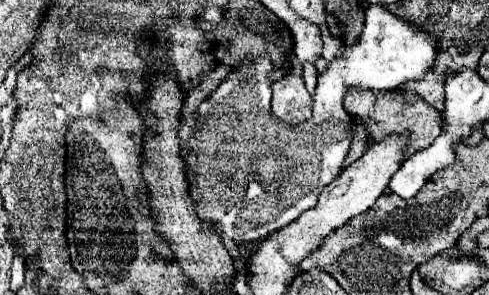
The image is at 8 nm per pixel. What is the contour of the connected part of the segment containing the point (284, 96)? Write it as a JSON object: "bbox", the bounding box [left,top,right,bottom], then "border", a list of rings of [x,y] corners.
{"bbox":[272,75,312,125],"border":[[[288,75],[272,83],[272,113],[284,123],[298,125],[312,117],[312,95],[306,91],[302,77]]]}

